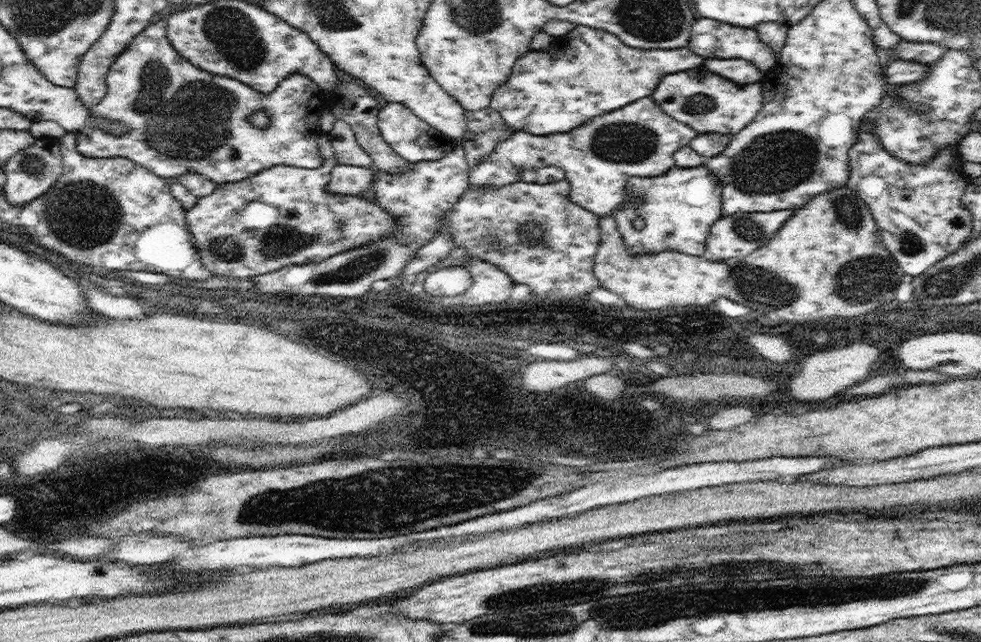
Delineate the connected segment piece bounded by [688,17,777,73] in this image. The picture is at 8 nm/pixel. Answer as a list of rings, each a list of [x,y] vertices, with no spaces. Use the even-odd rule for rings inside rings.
[[[700,17],[700,19],[695,19],[690,29],[688,48],[694,54],[698,54],[705,59],[720,57],[721,59],[742,58],[749,60],[758,67],[758,70],[764,73],[770,70],[777,61],[775,50],[760,41],[758,31],[755,28],[734,26],[711,18]]]

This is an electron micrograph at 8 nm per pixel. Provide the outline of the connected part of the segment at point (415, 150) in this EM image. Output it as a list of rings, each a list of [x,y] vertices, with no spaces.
[[[387,102],[377,116],[377,127],[380,129],[382,138],[404,160],[410,163],[420,161],[440,160],[447,152],[454,150],[457,140],[446,136],[443,132],[432,128],[419,116],[414,115],[401,102]]]

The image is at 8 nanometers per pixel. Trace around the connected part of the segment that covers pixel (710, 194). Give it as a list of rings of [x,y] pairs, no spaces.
[[[674,165],[658,176],[629,178],[625,188],[629,198],[611,216],[631,255],[656,254],[664,250],[692,256],[705,253],[710,227],[723,215],[723,186],[706,165],[691,169]]]

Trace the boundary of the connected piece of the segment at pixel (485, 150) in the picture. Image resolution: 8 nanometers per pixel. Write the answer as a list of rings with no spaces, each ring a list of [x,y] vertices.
[[[491,107],[482,109],[478,112],[465,111],[467,122],[467,131],[465,136],[459,143],[465,150],[465,157],[471,171],[480,161],[482,157],[489,155],[501,142],[509,139],[514,132],[512,128],[505,123],[505,120]]]

